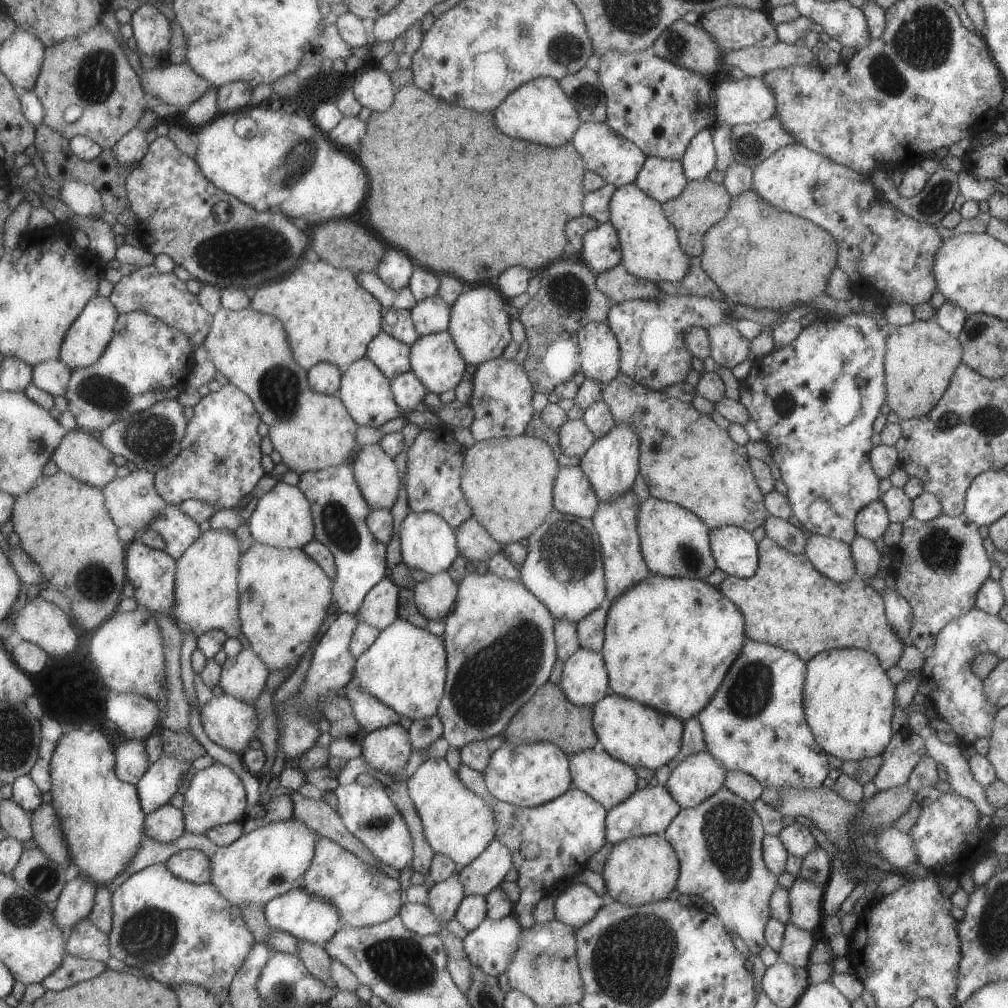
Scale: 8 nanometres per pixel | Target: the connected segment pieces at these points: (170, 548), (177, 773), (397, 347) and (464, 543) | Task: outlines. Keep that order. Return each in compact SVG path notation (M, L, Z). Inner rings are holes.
M169 503L164 512L159 515L149 527L155 529L159 534L161 534L165 539L165 551L177 560L181 559L182 556L186 554L187 549L190 546L193 546L193 544L195 544L203 534L203 532L201 532L201 528L199 528L199 523L186 515L186 513L181 510L180 504L173 503Z
M165 754L149 767L137 784L143 810L147 815L171 802L178 794L182 781L192 775L189 769L189 761Z
M382 330L374 336L366 348L366 357L391 380L410 369L410 346L395 340Z
M473 518L464 520L454 528L456 549L459 556L472 563L485 563L492 556L502 552L502 547Z

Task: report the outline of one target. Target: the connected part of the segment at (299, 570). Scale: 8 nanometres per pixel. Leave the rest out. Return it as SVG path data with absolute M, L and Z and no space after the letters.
M248 541L243 553L238 579L242 632L251 650L271 670L296 667L303 654L311 648L315 634L319 632L321 622L327 615L327 606L332 602L332 580L327 578L321 567L303 549L272 547L252 541Z

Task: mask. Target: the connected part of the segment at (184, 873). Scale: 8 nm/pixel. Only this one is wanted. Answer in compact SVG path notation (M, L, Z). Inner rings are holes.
M185 849L176 852L165 863L175 876L197 883L211 883L213 876L211 859L207 853L197 849Z

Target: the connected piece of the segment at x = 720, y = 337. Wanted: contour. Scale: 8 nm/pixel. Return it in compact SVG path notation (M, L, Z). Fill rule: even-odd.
M719 323L706 327L710 344L709 365L728 368L737 366L743 360L749 360L748 341L735 327L729 323Z

